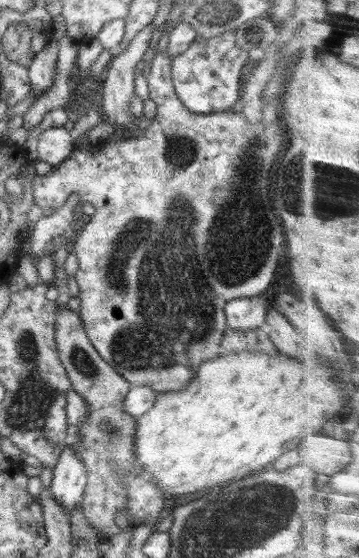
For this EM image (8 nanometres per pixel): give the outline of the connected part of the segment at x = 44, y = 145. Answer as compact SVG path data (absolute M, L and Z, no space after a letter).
M65 127L49 128L39 134L37 143L31 143L33 158L55 168L76 149L71 142L70 133Z

